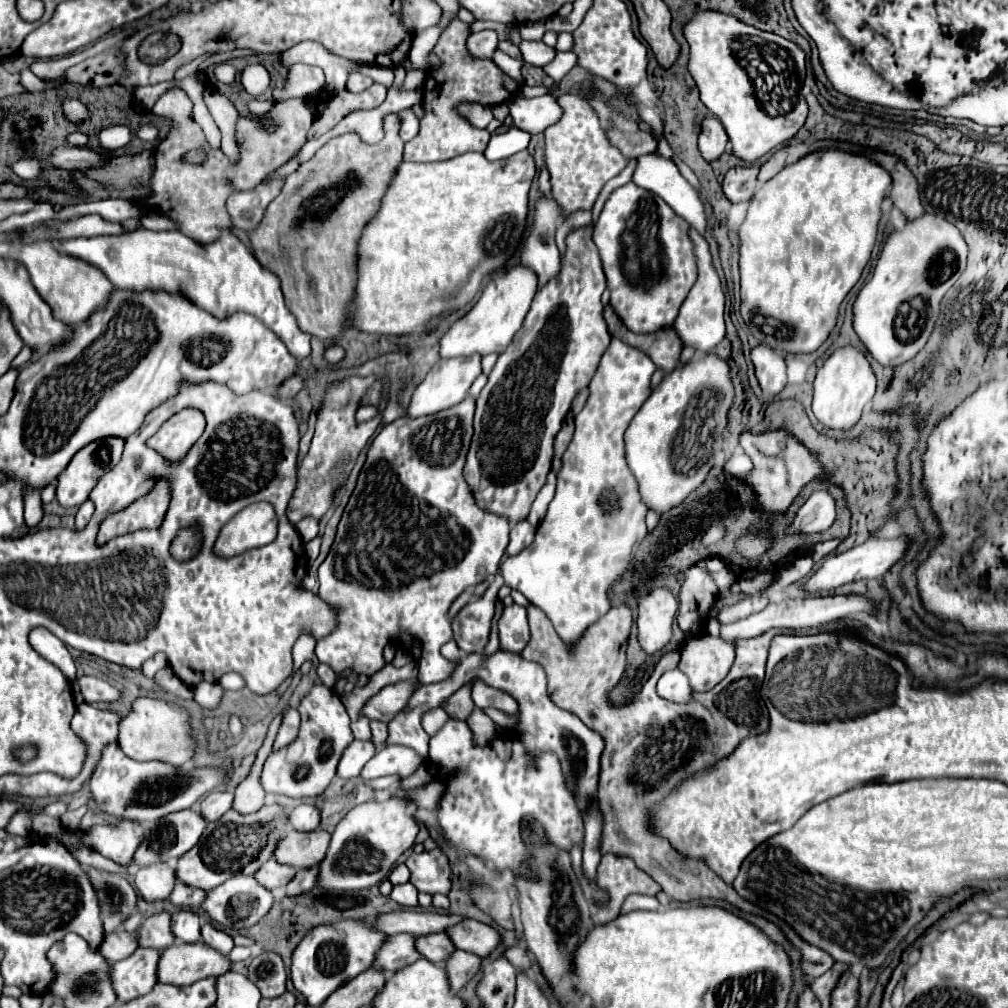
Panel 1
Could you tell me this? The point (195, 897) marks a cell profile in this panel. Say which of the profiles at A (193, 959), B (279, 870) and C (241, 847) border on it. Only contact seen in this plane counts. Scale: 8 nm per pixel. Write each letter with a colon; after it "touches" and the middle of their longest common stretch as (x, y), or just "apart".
A: apart
B: apart
C: touches (193, 886)

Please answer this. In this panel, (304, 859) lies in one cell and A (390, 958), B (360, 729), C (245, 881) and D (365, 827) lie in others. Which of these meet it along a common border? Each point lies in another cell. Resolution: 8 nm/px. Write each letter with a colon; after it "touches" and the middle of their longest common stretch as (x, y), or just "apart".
A: apart
B: apart
C: apart
D: touches (326, 850)

